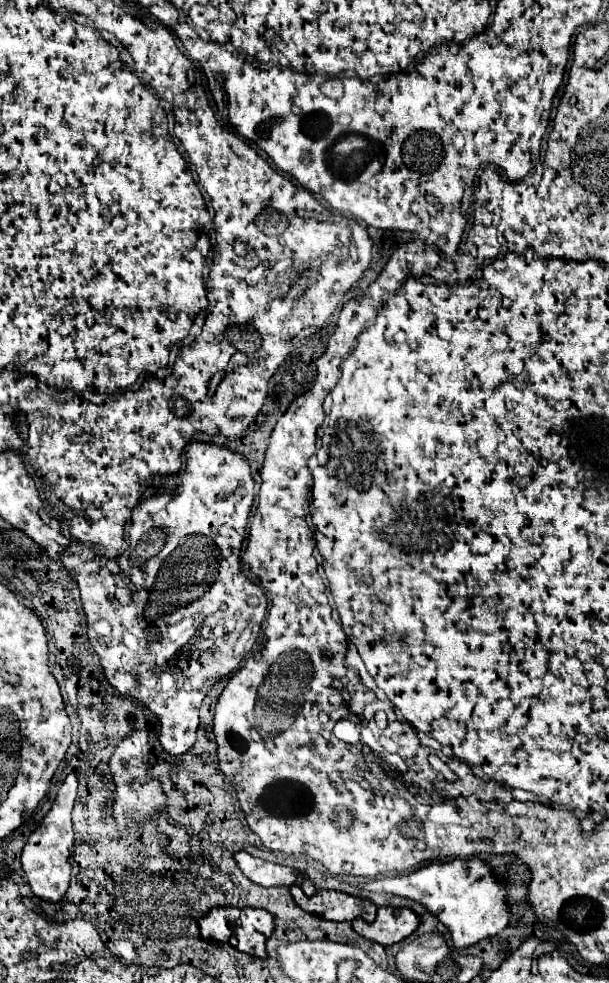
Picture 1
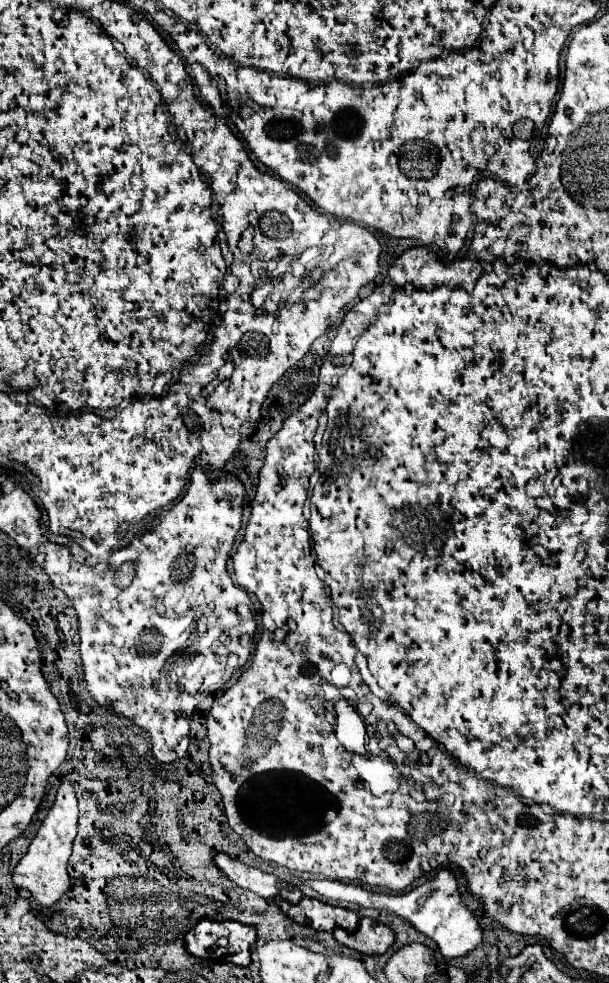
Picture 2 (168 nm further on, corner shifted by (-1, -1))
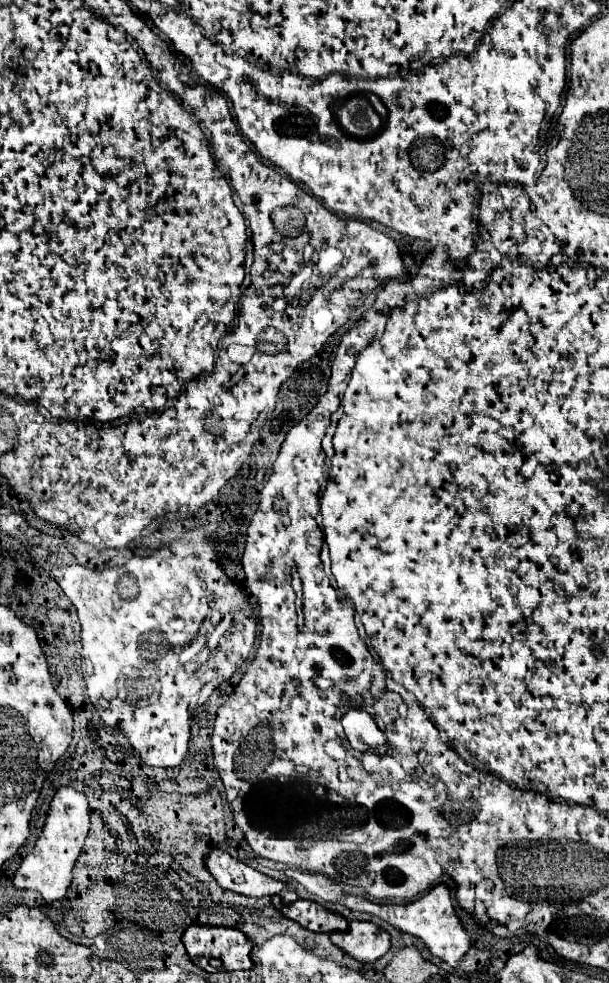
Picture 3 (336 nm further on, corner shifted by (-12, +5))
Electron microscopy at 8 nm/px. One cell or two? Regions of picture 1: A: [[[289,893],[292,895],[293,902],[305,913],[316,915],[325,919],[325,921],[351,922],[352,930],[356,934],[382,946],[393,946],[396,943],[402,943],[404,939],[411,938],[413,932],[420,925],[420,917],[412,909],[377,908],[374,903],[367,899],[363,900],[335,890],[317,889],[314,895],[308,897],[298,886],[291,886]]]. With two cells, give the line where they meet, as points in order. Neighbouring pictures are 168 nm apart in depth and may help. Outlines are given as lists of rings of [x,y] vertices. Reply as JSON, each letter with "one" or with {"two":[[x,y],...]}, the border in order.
{"A":{"two":[[377,908],[375,917],[371,922],[367,922],[359,917],[350,921]]}}

